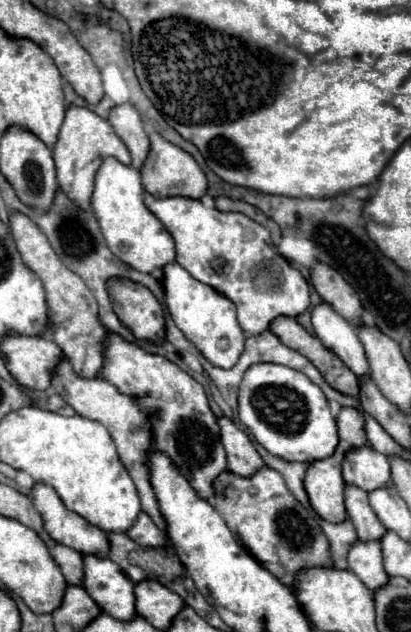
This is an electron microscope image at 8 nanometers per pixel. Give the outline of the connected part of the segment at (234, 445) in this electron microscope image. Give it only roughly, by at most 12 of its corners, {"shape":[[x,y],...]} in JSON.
{"shape":[[218,418],[228,470],[252,476],[264,466],[248,434]]}

